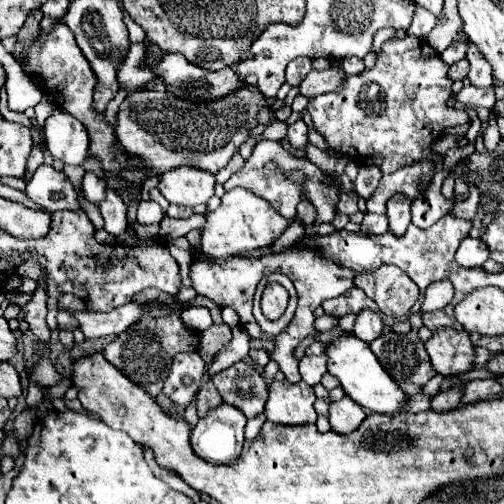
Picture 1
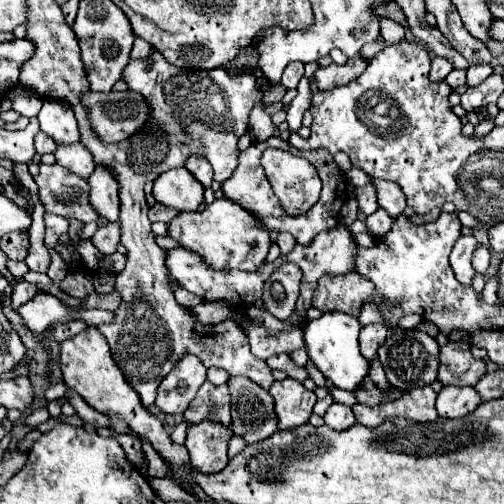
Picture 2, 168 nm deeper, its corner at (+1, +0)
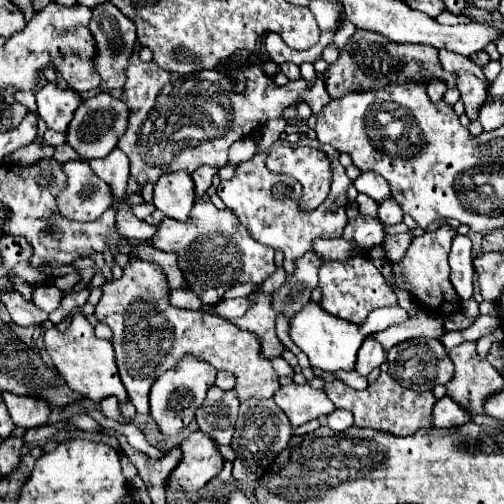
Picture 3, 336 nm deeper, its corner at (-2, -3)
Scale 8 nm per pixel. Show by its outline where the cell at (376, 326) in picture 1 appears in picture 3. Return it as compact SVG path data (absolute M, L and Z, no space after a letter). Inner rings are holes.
M367 337L367 339L363 341L359 353L357 353L355 371L367 377L367 375L369 375L375 367L379 367L383 361L385 361L385 351L383 351L383 347L381 347L375 339Z

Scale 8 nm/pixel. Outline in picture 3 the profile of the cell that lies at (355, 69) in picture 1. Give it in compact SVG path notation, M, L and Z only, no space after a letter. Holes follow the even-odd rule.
M446 49L438 51L441 65L445 71L453 73L459 70L468 70L474 73L481 81L487 81L487 77L483 77L481 67L473 63L470 58Z

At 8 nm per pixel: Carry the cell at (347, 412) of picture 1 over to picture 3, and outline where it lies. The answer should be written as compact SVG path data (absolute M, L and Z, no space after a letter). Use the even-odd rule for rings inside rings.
M335 409L331 415L329 415L329 427L333 431L345 431L353 425L353 415L345 409Z

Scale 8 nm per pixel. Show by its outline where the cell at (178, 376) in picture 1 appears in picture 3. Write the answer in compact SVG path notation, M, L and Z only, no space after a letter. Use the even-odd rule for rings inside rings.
M183 355L173 369L169 369L153 383L149 393L151 417L163 435L179 435L195 419L195 411L201 407L205 393L215 383L215 375L217 369L213 369L207 361L193 355Z

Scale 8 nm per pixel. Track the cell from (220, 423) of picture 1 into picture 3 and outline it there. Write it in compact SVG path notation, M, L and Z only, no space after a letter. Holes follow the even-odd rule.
M203 431L191 433L181 443L181 461L171 471L167 483L173 491L199 491L223 469L223 457L215 441Z

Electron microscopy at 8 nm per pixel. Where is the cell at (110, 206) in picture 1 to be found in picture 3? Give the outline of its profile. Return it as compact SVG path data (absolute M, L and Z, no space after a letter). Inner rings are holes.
M113 149L107 157L103 159L91 159L89 165L97 173L97 177L105 179L109 187L113 187L113 195L119 199L125 193L127 187L127 177L129 177L129 159L121 149Z

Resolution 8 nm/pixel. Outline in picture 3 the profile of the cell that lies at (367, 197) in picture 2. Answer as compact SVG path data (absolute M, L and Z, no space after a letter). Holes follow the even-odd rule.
M359 193L357 203L359 203L359 211L361 211L363 215L377 215L377 207L379 207L379 205L377 205L371 197L367 197L367 195Z

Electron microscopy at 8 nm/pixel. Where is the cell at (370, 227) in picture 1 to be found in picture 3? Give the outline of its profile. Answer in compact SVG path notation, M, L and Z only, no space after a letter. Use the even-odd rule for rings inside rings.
M389 197L389 199L385 199L385 201L379 203L379 219L385 225L397 225L397 223L401 223L403 211L401 211L399 203L393 197Z

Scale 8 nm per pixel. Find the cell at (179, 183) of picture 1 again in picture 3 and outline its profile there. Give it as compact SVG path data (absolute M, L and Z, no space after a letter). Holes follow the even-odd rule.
M175 171L165 173L157 179L153 189L153 203L159 211L163 211L163 215L177 221L185 221L195 201L197 197L189 173Z

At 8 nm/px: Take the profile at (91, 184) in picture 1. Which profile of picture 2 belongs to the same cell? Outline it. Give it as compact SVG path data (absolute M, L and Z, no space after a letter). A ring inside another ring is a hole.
M80 142L72 144L72 146L58 146L56 160L60 166L68 168L70 172L74 172L86 180L90 178L90 174L94 172L94 166L96 166L90 152L86 152L86 148Z

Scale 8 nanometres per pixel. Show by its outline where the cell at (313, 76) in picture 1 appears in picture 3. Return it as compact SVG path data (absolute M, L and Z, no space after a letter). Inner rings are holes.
M359 29L347 41L343 51L339 53L339 59L335 63L331 63L323 75L325 75L327 93L331 95L331 99L339 99L339 97L353 93L353 91L361 93L361 91L373 89L373 87L381 89L389 83L415 81L415 83L427 85L433 79L441 79L447 83L447 87L455 87L455 81L457 81L457 75L443 71L435 47L393 43L375 31L363 31L363 29Z

